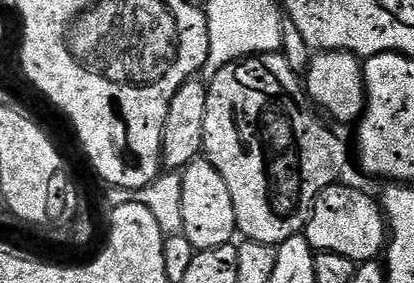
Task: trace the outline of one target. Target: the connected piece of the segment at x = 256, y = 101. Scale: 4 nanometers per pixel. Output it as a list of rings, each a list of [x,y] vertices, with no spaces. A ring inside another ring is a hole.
[[[282,53],[235,59],[213,72],[212,78],[214,80],[209,80],[206,88],[208,113],[204,119],[202,150],[204,158],[217,169],[220,177],[224,177],[224,181],[228,181],[239,232],[249,242],[271,245],[303,234],[320,193],[341,180],[338,178],[346,167],[346,147],[341,137],[322,124],[323,116],[312,106],[303,76],[292,69]]]

